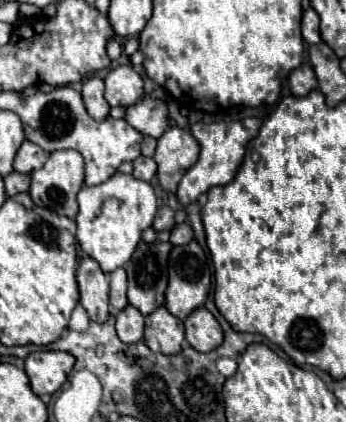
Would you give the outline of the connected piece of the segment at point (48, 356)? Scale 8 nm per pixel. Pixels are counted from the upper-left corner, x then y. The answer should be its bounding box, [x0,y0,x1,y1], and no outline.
[26,350,76,396]

